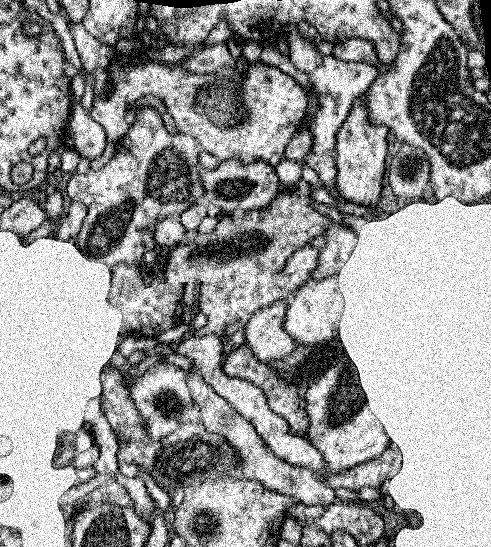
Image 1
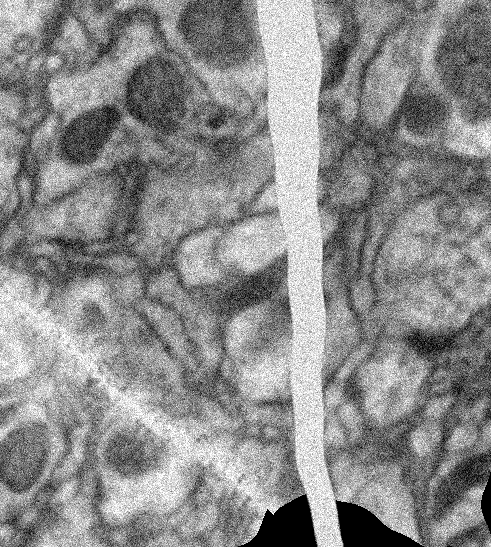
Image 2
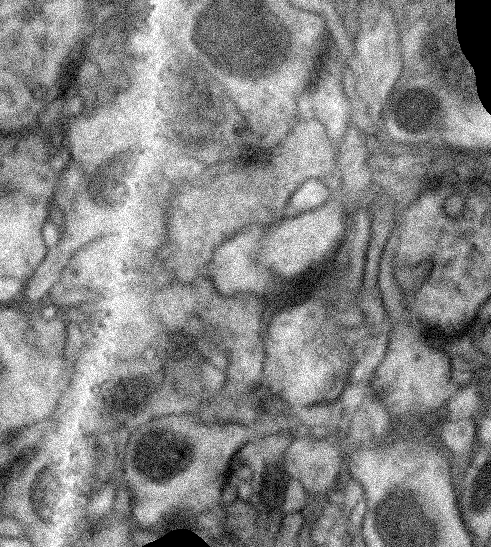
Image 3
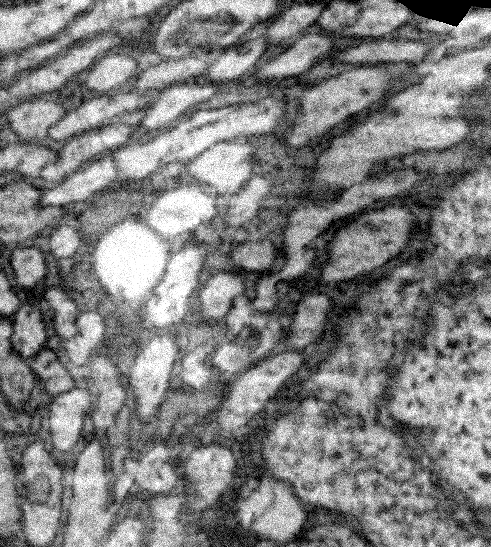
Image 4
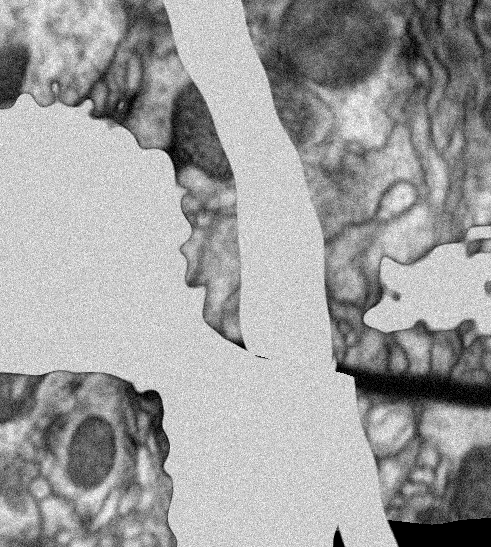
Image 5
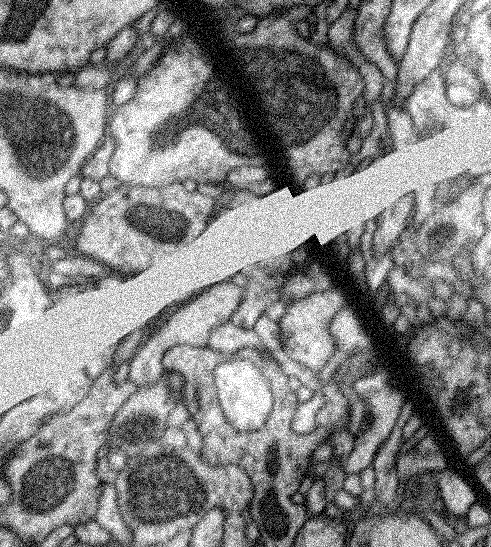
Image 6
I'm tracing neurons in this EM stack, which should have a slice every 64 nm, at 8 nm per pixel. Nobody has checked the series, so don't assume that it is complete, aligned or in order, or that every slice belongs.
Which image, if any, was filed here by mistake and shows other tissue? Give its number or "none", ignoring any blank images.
4

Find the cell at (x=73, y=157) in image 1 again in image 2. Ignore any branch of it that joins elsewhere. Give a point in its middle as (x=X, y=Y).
(x=55, y=61)

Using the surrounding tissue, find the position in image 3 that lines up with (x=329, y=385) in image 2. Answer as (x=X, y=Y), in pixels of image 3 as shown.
(x=347, y=388)

